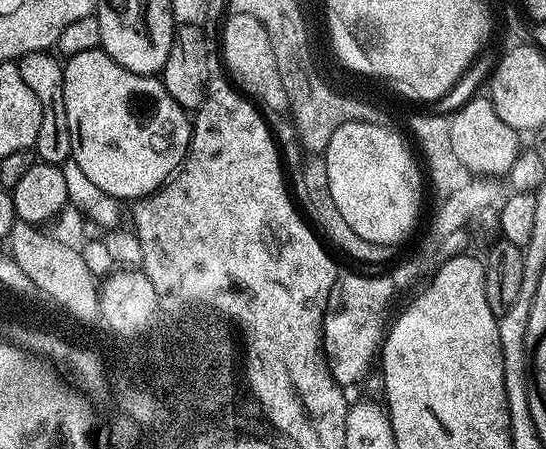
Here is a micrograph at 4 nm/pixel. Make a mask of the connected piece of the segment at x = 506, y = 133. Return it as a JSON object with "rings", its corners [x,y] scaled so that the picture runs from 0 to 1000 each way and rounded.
{"rings":[[[894,216],[859,220],[828,258],[824,278],[826,327],[852,376],[868,392],[888,390],[914,394],[932,383],[951,339],[949,294],[941,292],[914,252],[907,252],[903,223]]]}

